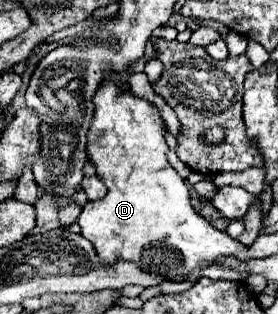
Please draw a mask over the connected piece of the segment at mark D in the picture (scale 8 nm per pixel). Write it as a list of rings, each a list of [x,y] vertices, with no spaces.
[[[106,81],[94,97],[96,113],[90,127],[90,145],[88,155],[96,165],[98,177],[108,187],[104,199],[88,201],[78,217],[78,225],[82,227],[82,235],[96,247],[98,257],[104,263],[116,263],[118,259],[130,259],[140,267],[154,267],[154,271],[166,271],[176,281],[180,279],[198,279],[202,271],[194,271],[194,267],[202,267],[206,259],[226,259],[226,255],[234,255],[234,251],[242,251],[242,245],[234,241],[228,233],[212,227],[202,215],[198,215],[190,203],[190,193],[186,181],[170,167],[166,159],[168,145],[164,141],[166,125],[158,113],[158,109],[134,97],[130,91],[120,91],[116,81]]]

